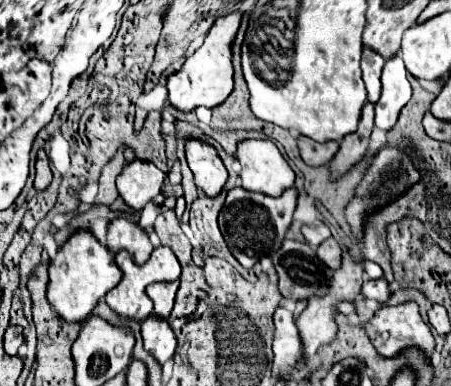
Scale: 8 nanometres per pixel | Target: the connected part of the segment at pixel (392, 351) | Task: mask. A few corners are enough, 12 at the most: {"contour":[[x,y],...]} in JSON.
{"contour":[[413,301],[383,307],[367,323],[381,357],[417,347],[429,361],[431,329]]}

